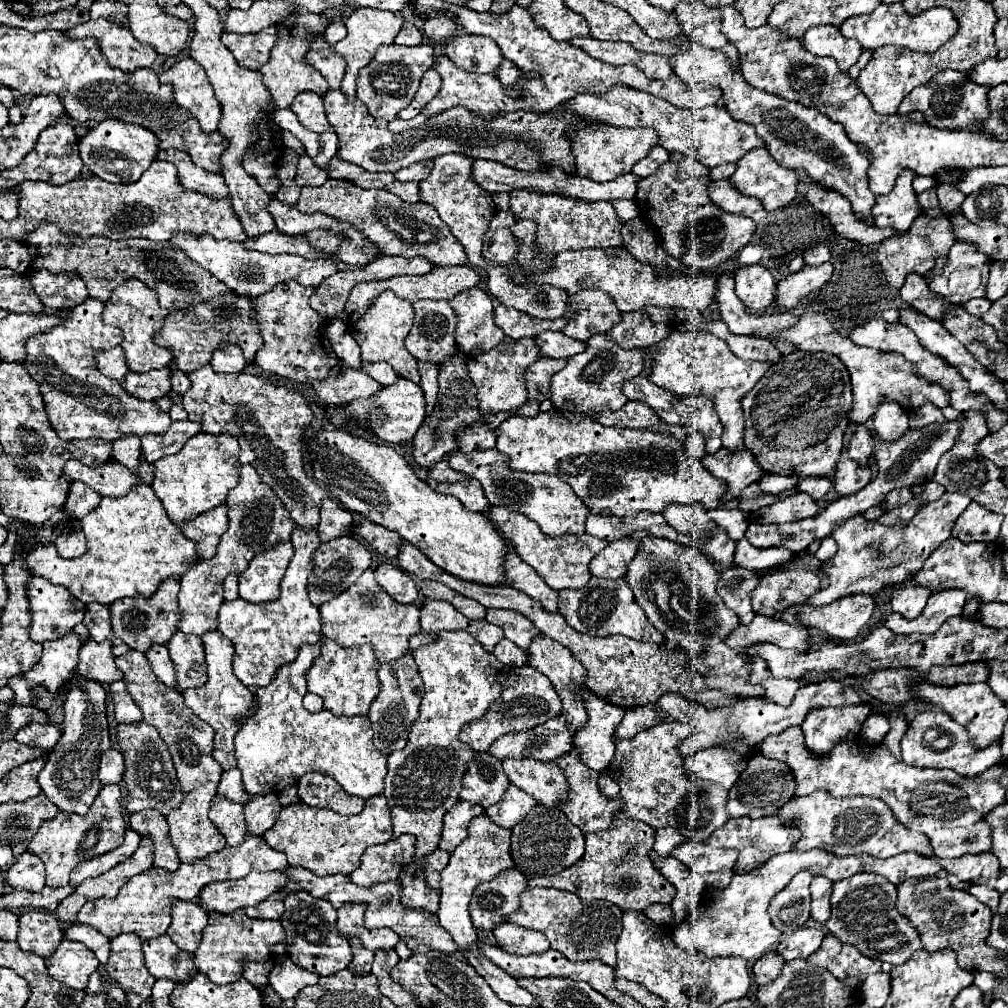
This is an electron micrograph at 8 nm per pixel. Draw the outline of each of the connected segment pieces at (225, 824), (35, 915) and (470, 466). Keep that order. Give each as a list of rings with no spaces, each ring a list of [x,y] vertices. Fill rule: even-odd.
[[[216,795],[210,805],[208,817],[216,825],[216,829],[226,837],[228,845],[240,845],[244,841],[246,821],[244,821],[244,807],[240,803]]]
[[[28,911],[20,915],[18,923],[20,923],[18,929],[20,949],[38,953],[40,957],[48,957],[64,937],[64,929],[52,913]]]
[[[484,449],[484,451],[476,451],[476,453],[454,451],[448,455],[448,463],[454,471],[476,477],[482,483],[490,505],[502,505],[502,507],[510,507],[514,511],[524,513],[526,517],[536,521],[546,535],[550,535],[550,537],[578,535],[584,531],[586,517],[590,511],[572,493],[570,485],[562,483],[558,477],[536,475],[536,473],[530,475],[526,471],[514,471],[514,469],[510,469],[506,455],[496,449]]]

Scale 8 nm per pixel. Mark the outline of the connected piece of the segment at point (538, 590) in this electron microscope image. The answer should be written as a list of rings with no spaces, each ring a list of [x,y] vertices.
[[[508,545],[508,555],[506,555],[506,577],[510,579],[510,585],[514,589],[524,591],[528,597],[540,601],[546,611],[556,611],[558,591],[550,589],[530,565],[522,563],[518,553],[514,553],[512,545]]]

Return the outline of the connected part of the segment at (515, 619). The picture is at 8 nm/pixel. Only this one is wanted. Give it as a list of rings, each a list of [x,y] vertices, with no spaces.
[[[486,609],[486,621],[500,625],[504,629],[506,639],[514,641],[518,647],[522,647],[524,651],[528,651],[530,641],[538,635],[534,629],[534,625],[530,625],[530,621],[526,617],[522,617],[520,613],[514,611],[506,611],[506,609]]]

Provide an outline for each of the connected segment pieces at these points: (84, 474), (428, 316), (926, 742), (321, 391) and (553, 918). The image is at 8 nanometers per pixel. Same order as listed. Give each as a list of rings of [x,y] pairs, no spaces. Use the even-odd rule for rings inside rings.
[[[110,459],[98,469],[86,469],[86,465],[78,465],[78,461],[66,463],[66,475],[76,481],[84,481],[102,497],[122,497],[134,485],[148,483],[152,479],[154,467],[140,461],[140,475],[134,475],[128,467]]]
[[[422,299],[414,303],[414,325],[406,337],[406,349],[416,359],[428,359],[436,365],[456,353],[454,329],[456,313],[448,301]]]
[[[926,711],[926,713],[916,715],[910,721],[906,737],[902,739],[902,759],[916,767],[952,769],[966,777],[976,777],[1002,759],[1002,747],[1000,747],[1000,739],[998,739],[998,741],[990,743],[988,747],[980,749],[970,741],[968,731],[962,725],[958,725],[948,713]]]
[[[342,363],[334,365],[326,379],[312,381],[312,387],[322,403],[338,405],[338,407],[344,407],[360,397],[370,397],[378,393],[378,389],[382,389],[382,385],[370,379],[364,371],[352,369]]]
[[[528,887],[520,895],[520,909],[506,917],[508,923],[540,931],[548,937],[550,949],[560,951],[568,961],[600,959],[606,965],[616,965],[616,939],[622,931],[622,909],[608,901],[594,901],[584,905],[574,893],[562,893],[558,889],[532,889]]]

